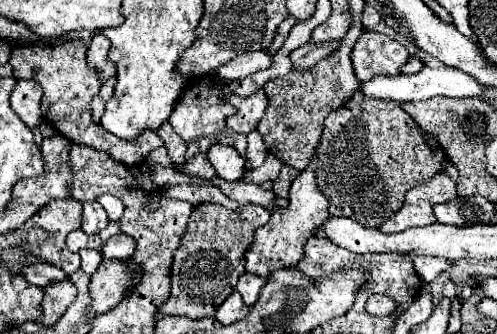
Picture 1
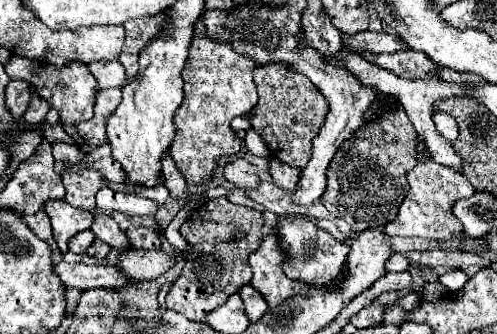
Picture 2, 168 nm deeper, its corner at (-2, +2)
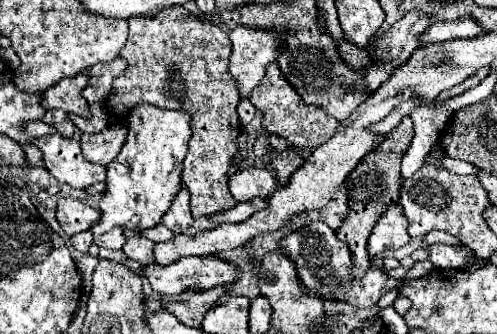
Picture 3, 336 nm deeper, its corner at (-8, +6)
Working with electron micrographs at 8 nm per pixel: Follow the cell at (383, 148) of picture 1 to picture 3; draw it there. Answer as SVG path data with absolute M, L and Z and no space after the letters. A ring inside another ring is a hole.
M404 117L398 127L388 133L388 137L382 141L382 145L378 149L374 149L372 153L368 153L366 157L362 157L362 161L356 165L356 169L348 175L348 195L350 195L350 213L346 217L346 221L342 223L342 227L338 229L338 239L344 241L354 255L354 277L364 275L364 271L372 265L370 257L368 257L368 249L366 249L366 241L368 235L374 227L374 223L378 221L380 213L384 213L384 209L388 205L398 203L400 199L400 161L402 155L408 151L410 141L414 137L414 125L410 117Z

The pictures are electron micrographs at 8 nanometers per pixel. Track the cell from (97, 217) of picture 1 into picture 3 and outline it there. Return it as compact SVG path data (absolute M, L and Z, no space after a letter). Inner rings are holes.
M128 231L126 235L126 245L124 245L124 253L128 255L128 259L138 261L140 265L150 265L156 263L154 259L154 241L148 241L144 235L140 235L138 231Z

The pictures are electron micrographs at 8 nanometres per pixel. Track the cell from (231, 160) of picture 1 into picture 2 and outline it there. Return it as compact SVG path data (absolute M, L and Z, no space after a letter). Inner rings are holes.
M234 159L224 167L224 177L236 187L256 187L258 175L256 169L246 159Z

